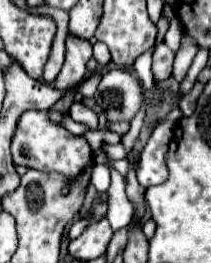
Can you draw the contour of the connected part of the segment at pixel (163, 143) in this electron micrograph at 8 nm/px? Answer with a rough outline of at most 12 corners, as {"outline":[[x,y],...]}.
{"outline":[[175,123],[153,129],[141,153],[137,179],[143,187],[169,177],[167,149]]}

